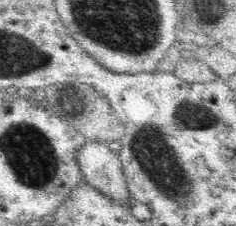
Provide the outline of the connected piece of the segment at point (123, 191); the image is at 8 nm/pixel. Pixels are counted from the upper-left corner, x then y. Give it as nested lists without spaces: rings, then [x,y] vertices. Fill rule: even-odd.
[[[87,140],[77,155],[84,179],[91,186],[117,201],[135,203],[115,146]]]

